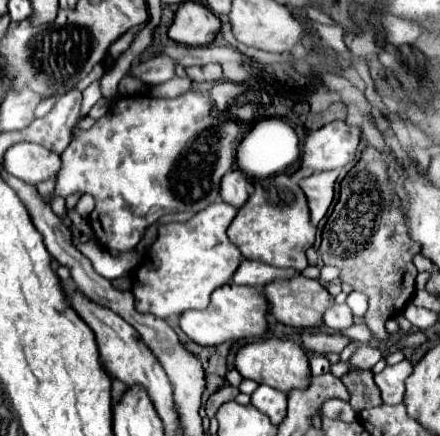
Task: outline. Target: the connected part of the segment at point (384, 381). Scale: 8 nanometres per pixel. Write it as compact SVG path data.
M402 361L396 365L388 365L382 373L374 375L374 381L378 385L378 389L382 391L382 399L386 405L398 405L404 401L404 381L406 377L412 373L412 365L410 361Z

